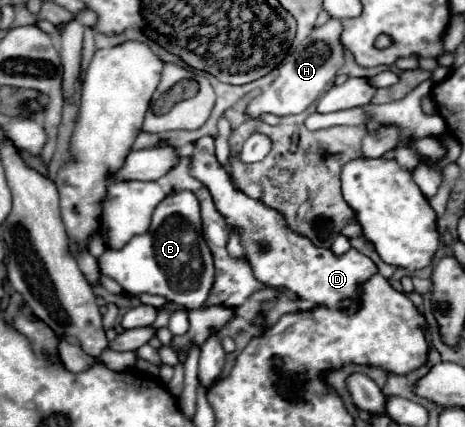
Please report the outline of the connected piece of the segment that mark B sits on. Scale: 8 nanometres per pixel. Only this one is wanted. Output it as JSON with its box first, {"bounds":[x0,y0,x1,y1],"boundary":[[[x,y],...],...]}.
{"bounds":[99,191,215,309],"boundary":[[[191,191],[167,195],[153,211],[149,231],[135,235],[123,249],[107,249],[99,257],[99,267],[103,275],[115,279],[129,295],[163,295],[185,309],[199,309],[211,291],[215,269],[201,233],[197,197]]]}

